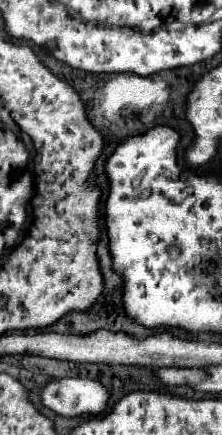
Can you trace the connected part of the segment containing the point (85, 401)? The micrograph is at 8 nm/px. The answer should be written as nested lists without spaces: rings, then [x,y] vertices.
[[[69,377],[51,381],[41,393],[43,405],[63,417],[95,417],[107,409],[109,389],[93,379]]]

